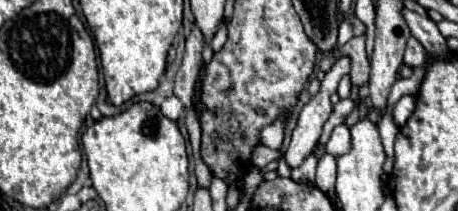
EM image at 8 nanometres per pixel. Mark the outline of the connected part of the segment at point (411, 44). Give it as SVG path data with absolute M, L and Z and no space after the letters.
M408 38L406 54L404 54L404 64L412 66L412 68L426 64L426 50L424 50L424 46L416 38Z

